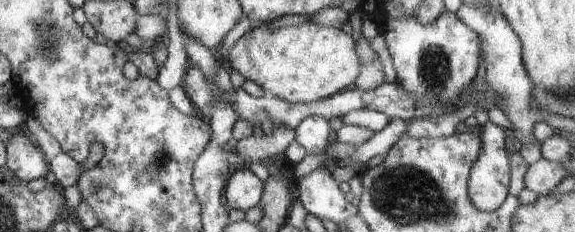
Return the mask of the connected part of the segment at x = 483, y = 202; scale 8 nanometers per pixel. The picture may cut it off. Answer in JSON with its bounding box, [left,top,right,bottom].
[467,121,511,212]

